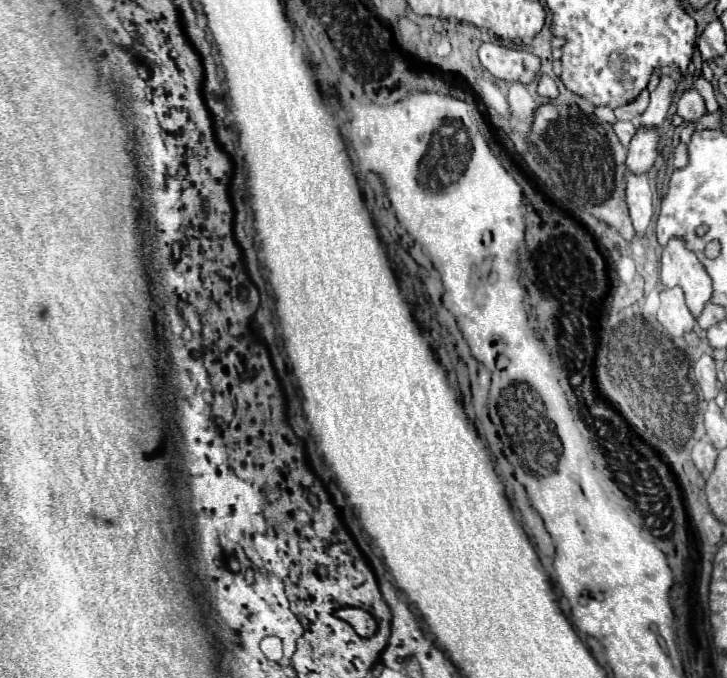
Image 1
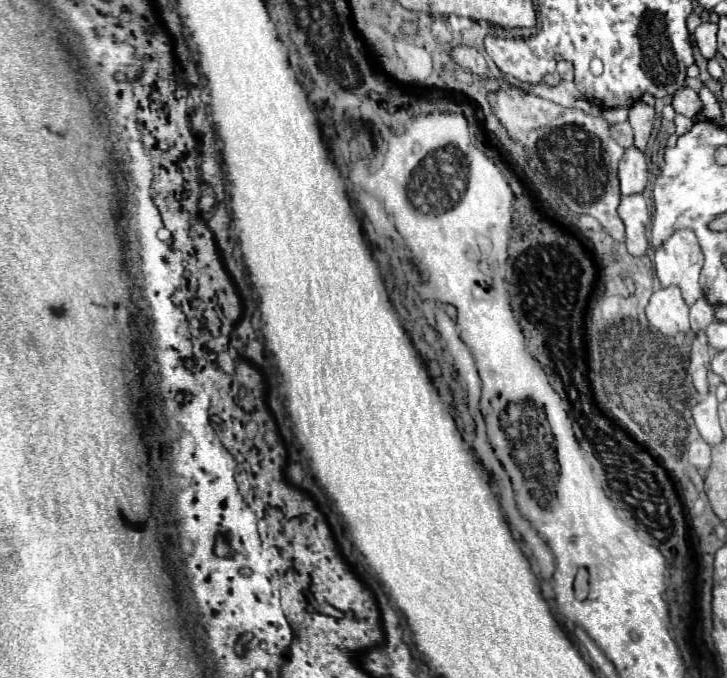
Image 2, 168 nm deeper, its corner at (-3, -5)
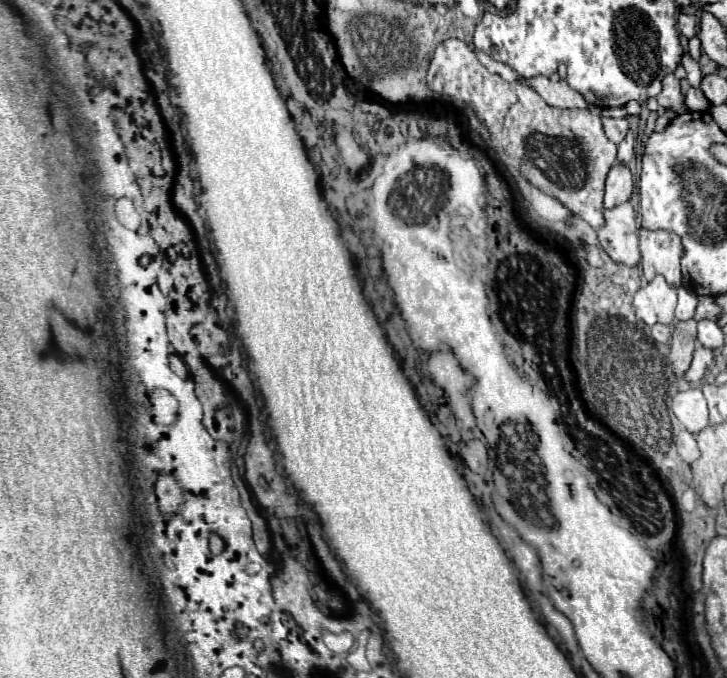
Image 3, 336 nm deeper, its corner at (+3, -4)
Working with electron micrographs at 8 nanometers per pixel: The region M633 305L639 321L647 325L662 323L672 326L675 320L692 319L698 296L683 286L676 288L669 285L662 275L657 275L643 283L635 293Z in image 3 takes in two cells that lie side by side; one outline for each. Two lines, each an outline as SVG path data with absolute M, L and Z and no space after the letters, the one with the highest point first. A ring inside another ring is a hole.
M662 275L654 276L635 293L633 305L639 321L647 325L662 323L672 326L675 322L677 288L669 285Z
M679 286L677 288L677 305L674 315L675 320L687 321L688 319L692 319L697 305L698 296L695 295L693 291L685 289L683 286Z

